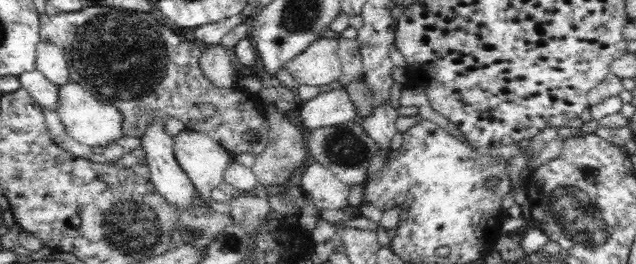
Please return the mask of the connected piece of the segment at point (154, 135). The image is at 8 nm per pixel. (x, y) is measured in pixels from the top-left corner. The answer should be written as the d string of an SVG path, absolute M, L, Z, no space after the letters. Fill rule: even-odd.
M158 118L152 124L148 124L144 136L140 136L140 147L146 153L143 161L150 170L150 181L154 183L156 191L164 197L171 205L179 208L179 210L186 210L188 206L192 206L192 202L196 200L196 191L194 183L186 175L186 172L180 167L173 151L174 139L168 135L164 130L164 119Z

